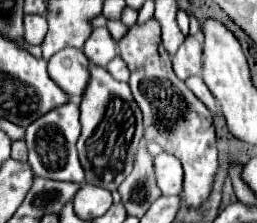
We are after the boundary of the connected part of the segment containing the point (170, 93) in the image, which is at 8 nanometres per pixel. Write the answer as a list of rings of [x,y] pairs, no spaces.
[[[155,18],[145,24],[133,24],[127,34],[117,42],[119,56],[127,64],[131,78],[129,86],[135,102],[139,104],[145,120],[145,140],[157,142],[165,152],[177,156],[185,170],[185,182],[181,198],[189,206],[199,206],[207,200],[217,172],[217,138],[213,128],[213,116],[199,98],[181,82],[171,68],[171,58],[161,46],[161,26]]]

